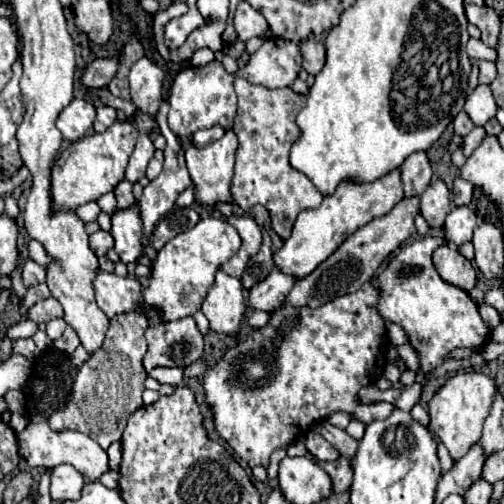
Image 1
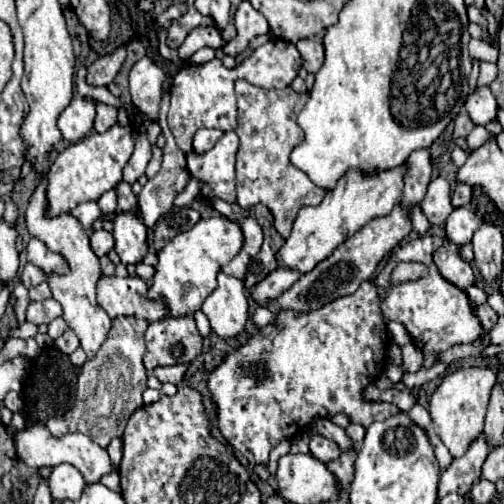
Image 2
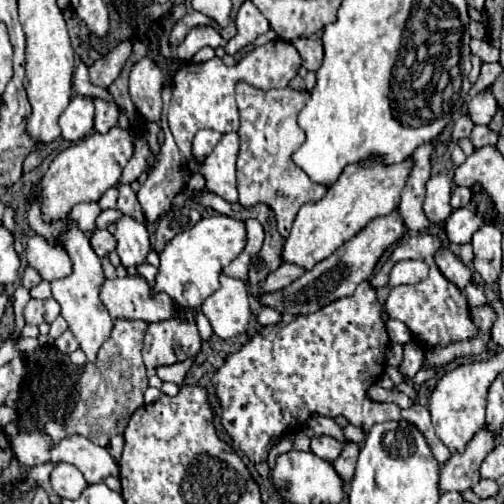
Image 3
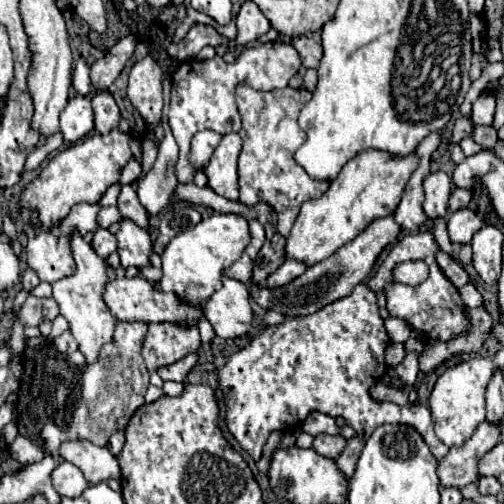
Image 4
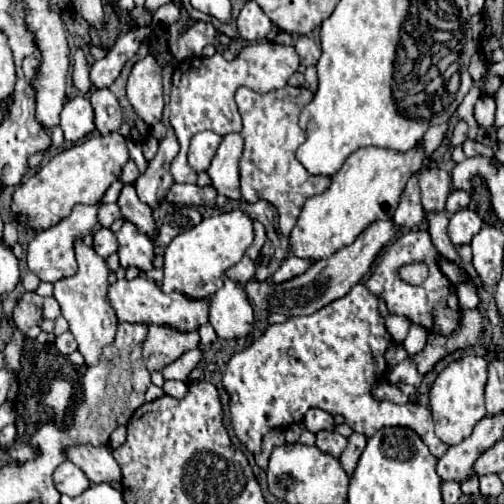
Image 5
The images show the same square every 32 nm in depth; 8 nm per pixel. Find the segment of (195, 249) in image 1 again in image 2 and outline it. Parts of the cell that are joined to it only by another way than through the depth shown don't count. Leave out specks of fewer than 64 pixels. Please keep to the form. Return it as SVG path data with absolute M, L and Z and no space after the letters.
M218 216L218 218L202 218L192 230L182 232L172 238L160 252L156 274L148 288L148 300L164 302L168 310L168 318L188 316L200 310L206 296L216 288L218 270L228 264L242 248L242 232L236 222Z

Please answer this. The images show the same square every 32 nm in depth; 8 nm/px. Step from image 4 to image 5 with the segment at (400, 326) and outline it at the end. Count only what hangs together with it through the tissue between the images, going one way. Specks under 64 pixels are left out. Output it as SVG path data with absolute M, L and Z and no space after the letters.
M388 314L386 316L386 328L392 336L394 342L404 342L406 336L408 336L408 330L410 330L410 322L404 318L404 316L394 316L394 314Z

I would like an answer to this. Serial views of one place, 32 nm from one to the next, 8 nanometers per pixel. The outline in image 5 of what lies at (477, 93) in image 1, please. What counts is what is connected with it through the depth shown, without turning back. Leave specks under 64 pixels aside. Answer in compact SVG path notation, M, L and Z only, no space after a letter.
M482 94L474 106L474 118L478 122L478 126L490 128L494 124L494 112L496 112L496 104L494 98L488 94Z

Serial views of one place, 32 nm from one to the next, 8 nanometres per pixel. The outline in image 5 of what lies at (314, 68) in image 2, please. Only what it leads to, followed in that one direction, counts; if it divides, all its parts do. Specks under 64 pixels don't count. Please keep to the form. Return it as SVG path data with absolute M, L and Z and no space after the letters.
M298 36L294 48L296 48L296 52L298 52L298 56L300 56L300 62L302 62L304 66L316 66L316 64L318 64L320 44L318 44L314 38Z

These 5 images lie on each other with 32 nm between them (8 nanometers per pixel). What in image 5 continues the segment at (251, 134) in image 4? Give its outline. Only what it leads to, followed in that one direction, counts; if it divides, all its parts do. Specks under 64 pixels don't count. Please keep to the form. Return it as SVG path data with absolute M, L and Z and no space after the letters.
M286 86L282 90L274 90L268 94L258 94L250 88L236 90L236 104L242 116L242 132L244 152L240 158L240 192L242 200L252 204L258 200L266 200L276 206L280 214L280 232L284 236L296 224L296 218L302 210L302 204L324 192L330 184L326 176L312 176L306 168L296 160L296 148L304 142L304 132L298 126L300 110L312 100L312 92L306 88Z

